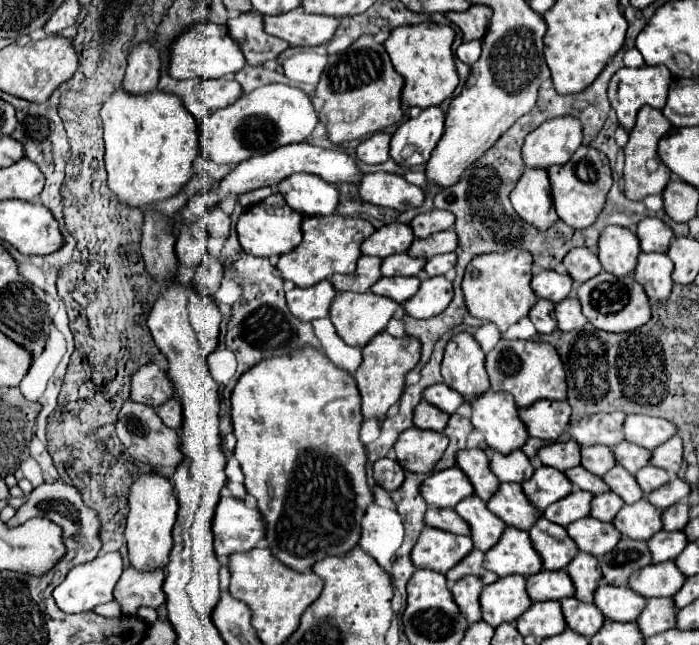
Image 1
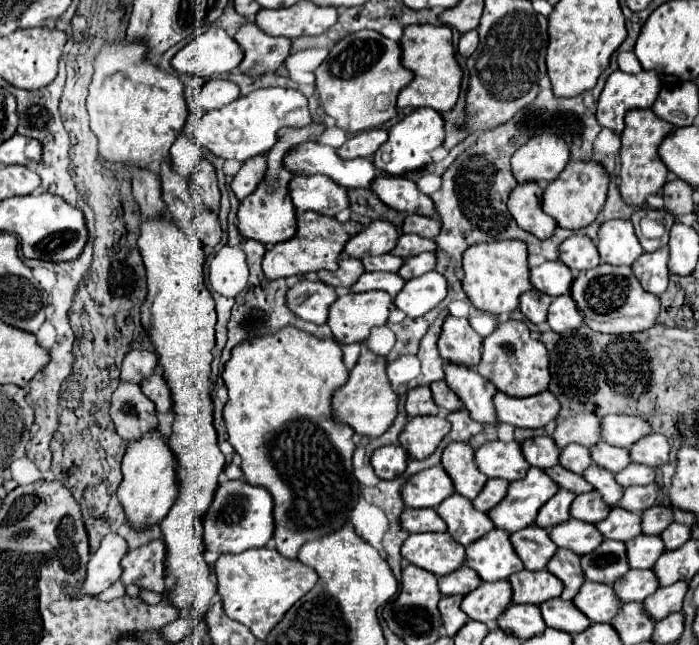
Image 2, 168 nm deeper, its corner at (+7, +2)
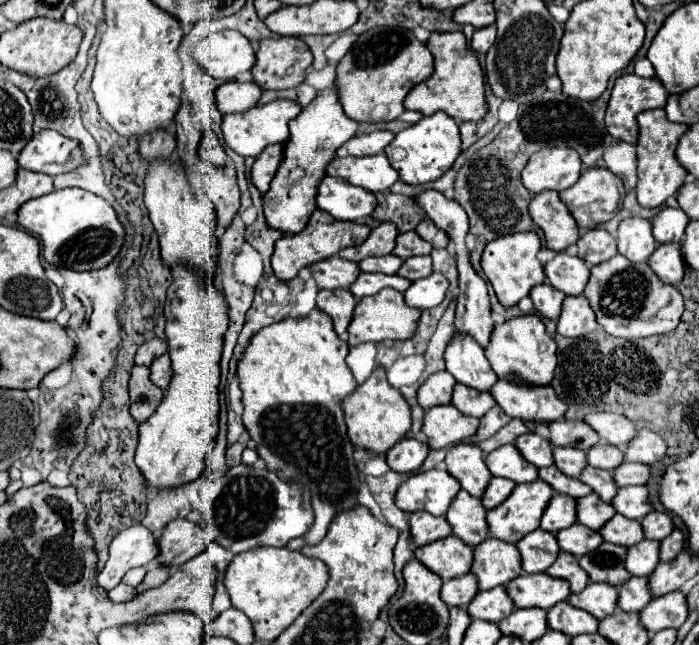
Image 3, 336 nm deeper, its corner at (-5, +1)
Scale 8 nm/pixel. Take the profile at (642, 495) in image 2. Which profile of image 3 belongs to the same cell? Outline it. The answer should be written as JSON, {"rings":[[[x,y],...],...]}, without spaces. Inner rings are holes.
{"rings":[[[644,485],[620,487],[616,493],[616,499],[612,499],[610,505],[620,515],[624,515],[628,519],[636,519],[636,521],[642,521],[644,515],[648,515],[652,511],[652,507],[648,503],[648,489]]]}

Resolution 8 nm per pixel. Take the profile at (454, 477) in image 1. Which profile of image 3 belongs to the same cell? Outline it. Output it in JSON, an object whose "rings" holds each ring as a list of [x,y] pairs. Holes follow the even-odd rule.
{"rings":[[[430,469],[410,475],[396,491],[396,507],[414,513],[428,511],[432,515],[446,515],[452,497],[460,491],[456,479],[446,469]]]}

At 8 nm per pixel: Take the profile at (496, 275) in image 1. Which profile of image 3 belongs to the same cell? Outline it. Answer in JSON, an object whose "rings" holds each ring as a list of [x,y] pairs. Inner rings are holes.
{"rings":[[[524,231],[524,233],[512,233],[500,239],[494,239],[492,243],[486,245],[484,255],[482,255],[482,269],[486,273],[486,279],[492,283],[496,297],[504,307],[516,305],[522,297],[530,293],[532,287],[544,283],[544,267],[538,261],[538,251],[542,243],[540,237],[534,231]]]}

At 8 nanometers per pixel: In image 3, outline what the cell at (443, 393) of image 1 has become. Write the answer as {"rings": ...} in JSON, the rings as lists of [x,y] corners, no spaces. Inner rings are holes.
{"rings":[[[460,383],[454,387],[452,403],[456,407],[460,407],[460,411],[464,415],[472,415],[472,417],[482,417],[486,411],[490,411],[496,405],[496,401],[490,393],[472,391],[472,387],[464,387]]]}

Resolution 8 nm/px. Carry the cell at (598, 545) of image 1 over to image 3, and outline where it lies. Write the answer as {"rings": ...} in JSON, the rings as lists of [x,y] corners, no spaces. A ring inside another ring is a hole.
{"rings":[[[574,523],[572,527],[558,531],[556,539],[558,539],[558,545],[560,545],[562,551],[568,551],[576,557],[596,549],[602,543],[602,537],[600,537],[598,531],[590,531],[588,527],[580,525],[580,523]]]}

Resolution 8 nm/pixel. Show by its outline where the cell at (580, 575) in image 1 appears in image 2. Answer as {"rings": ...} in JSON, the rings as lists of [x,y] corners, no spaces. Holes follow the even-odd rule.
{"rings":[[[560,548],[556,556],[548,562],[546,570],[564,582],[564,592],[560,596],[564,600],[572,600],[580,592],[580,586],[586,580],[584,572],[580,570],[580,556],[572,550]]]}

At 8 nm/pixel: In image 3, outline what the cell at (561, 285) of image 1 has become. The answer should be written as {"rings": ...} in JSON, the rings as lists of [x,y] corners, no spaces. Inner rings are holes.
{"rings":[[[558,253],[544,265],[544,271],[550,285],[566,295],[582,295],[590,279],[590,265],[584,263],[584,259],[568,253]]]}

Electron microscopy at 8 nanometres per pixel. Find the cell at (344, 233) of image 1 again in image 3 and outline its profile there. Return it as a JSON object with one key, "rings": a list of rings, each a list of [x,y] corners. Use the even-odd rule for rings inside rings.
{"rings":[[[316,209],[308,221],[308,227],[296,235],[282,235],[276,241],[276,249],[272,255],[272,269],[274,275],[282,281],[288,281],[292,277],[296,277],[296,273],[302,267],[308,267],[310,263],[328,259],[332,255],[336,255],[340,249],[344,247],[352,247],[352,245],[360,245],[366,241],[366,237],[370,235],[370,227],[368,225],[360,225],[360,223],[352,223],[352,221],[338,221],[332,219],[332,215],[328,215],[326,211]]]}

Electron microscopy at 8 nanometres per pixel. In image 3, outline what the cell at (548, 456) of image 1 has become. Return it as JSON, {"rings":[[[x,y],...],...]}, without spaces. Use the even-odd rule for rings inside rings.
{"rings":[[[524,433],[520,437],[516,437],[514,441],[516,449],[522,453],[522,457],[526,461],[530,461],[534,467],[550,467],[552,461],[552,447],[550,441],[536,435],[536,433]]]}

